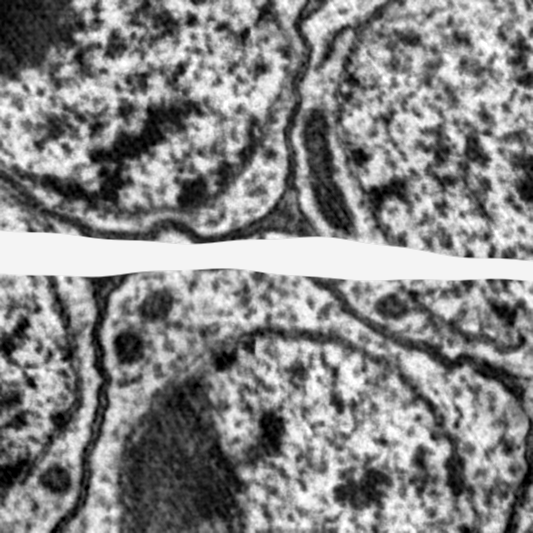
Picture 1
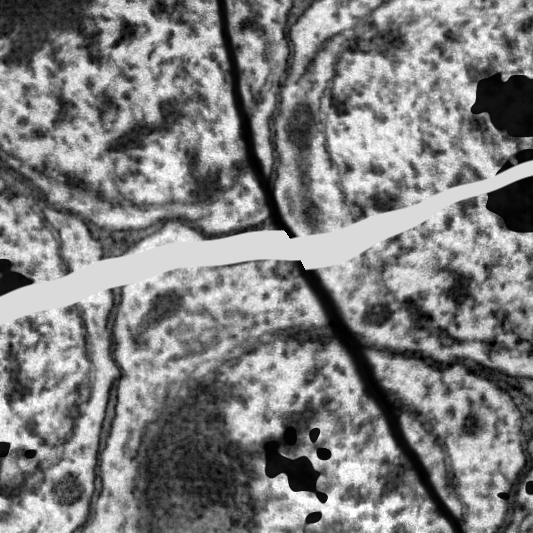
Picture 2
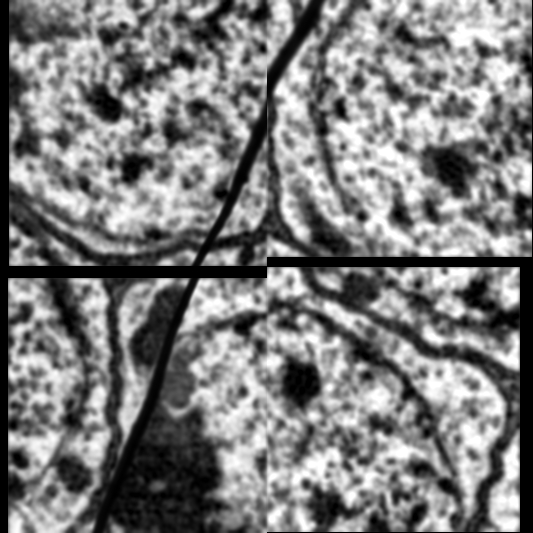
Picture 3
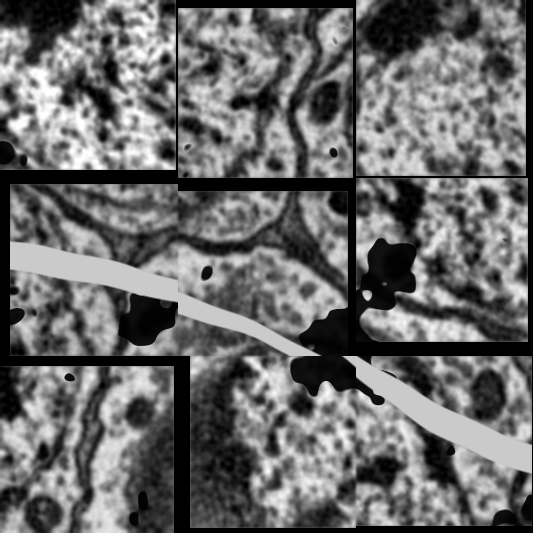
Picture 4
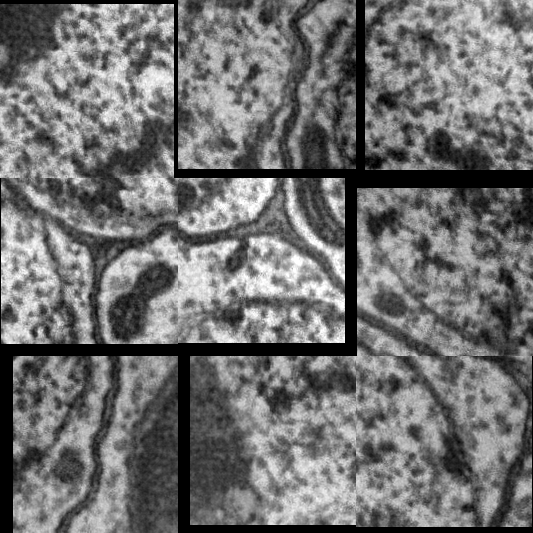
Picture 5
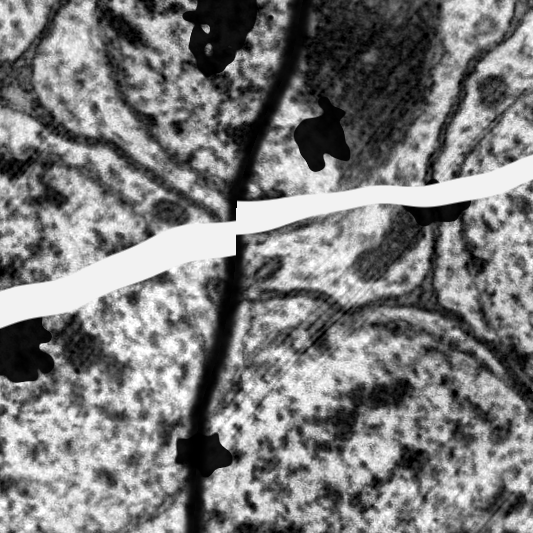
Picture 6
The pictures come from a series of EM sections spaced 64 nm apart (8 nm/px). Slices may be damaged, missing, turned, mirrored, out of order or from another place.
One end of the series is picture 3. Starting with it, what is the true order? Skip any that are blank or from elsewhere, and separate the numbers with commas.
3, 6, 5, 1, 2, 4

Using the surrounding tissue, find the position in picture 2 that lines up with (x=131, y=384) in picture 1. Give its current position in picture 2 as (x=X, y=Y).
(x=139, y=378)

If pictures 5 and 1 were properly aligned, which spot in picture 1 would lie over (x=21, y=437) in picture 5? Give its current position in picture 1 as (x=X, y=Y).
(x=7, y=448)

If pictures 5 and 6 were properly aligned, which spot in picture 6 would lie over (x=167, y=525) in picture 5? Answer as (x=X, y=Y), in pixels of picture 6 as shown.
(x=395, y=15)

